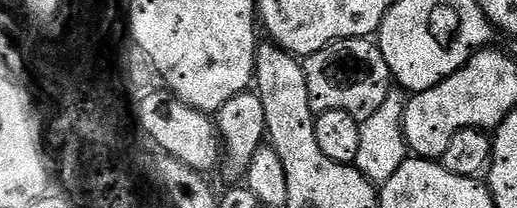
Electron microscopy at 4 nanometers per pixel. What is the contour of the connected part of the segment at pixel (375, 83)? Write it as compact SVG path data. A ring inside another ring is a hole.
M364 37L333 41L328 47L305 58L304 68L308 79L310 106L314 108L315 114L340 109L348 111L348 115L365 119L392 92L390 68L384 55L373 40Z

